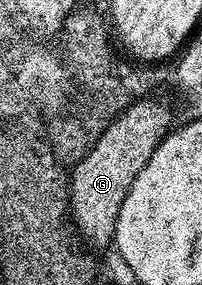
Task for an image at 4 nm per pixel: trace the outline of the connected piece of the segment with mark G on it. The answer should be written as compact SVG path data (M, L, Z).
M148 95L135 100L114 120L108 120L95 146L91 150L88 148L70 170L70 212L78 232L95 245L103 245L106 241L108 244L114 238L121 203L125 203L133 179L141 175L141 167L149 163L153 151L173 128L170 107L153 98Z

